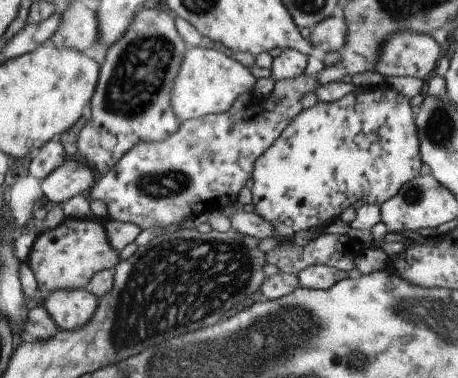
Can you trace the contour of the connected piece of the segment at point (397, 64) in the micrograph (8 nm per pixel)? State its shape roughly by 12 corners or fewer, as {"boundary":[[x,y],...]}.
{"boundary":[[402,30],[380,45],[375,69],[426,79],[442,56],[430,34]]}

